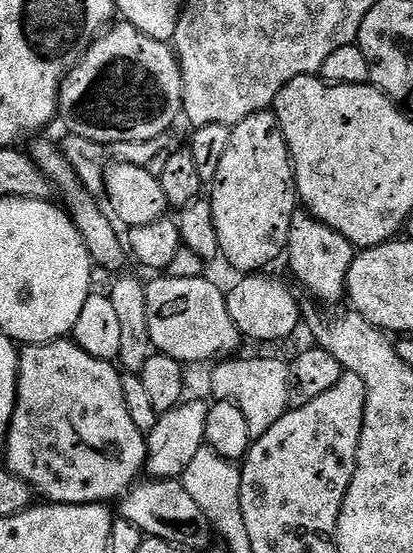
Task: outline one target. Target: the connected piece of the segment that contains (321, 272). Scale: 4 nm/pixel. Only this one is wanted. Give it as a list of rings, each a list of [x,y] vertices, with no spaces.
[[[297,209],[290,221],[286,259],[292,262],[292,271],[317,295],[328,303],[345,298],[348,289],[348,274],[357,248],[342,233],[323,223],[307,209]]]

